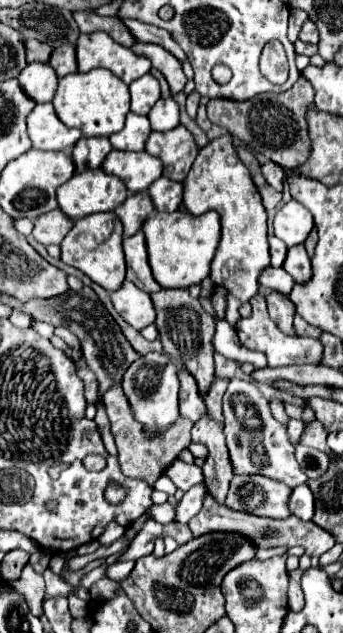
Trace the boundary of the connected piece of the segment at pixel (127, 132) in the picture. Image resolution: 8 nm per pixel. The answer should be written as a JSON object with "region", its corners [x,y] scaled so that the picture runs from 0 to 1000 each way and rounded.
{"region":[[[373,180],[367,183],[367,199],[327,212],[315,221],[321,227],[338,234],[338,237],[420,237],[420,224],[426,218],[437,215],[443,202],[437,202],[437,193],[426,183],[408,183],[408,180]]]}

